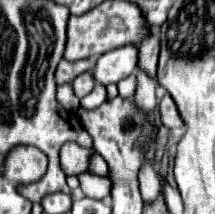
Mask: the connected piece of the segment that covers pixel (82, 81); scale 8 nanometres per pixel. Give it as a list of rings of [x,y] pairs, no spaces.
[[[84,72],[84,74],[80,74],[78,78],[74,78],[74,82],[72,82],[74,92],[76,92],[78,98],[84,98],[86,94],[90,94],[92,88],[94,88],[94,84],[96,84],[96,82],[94,82],[92,72]]]

